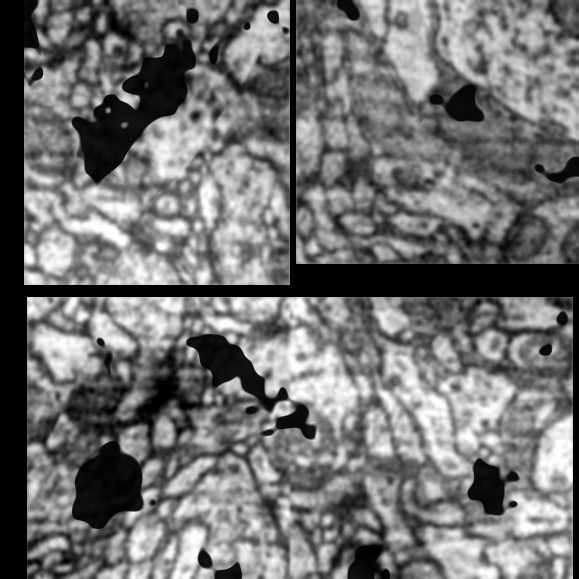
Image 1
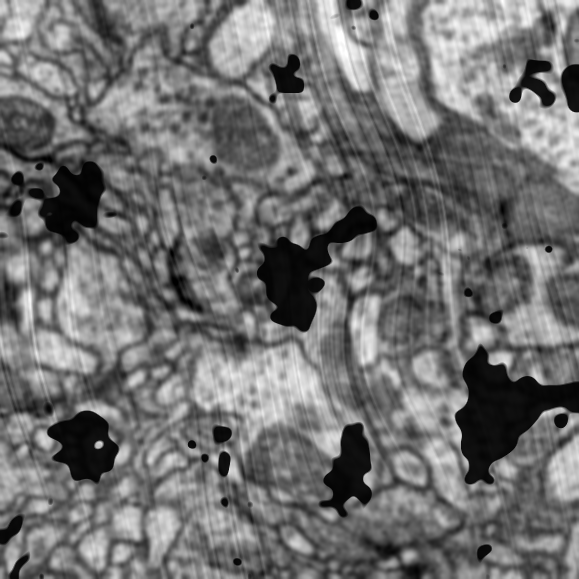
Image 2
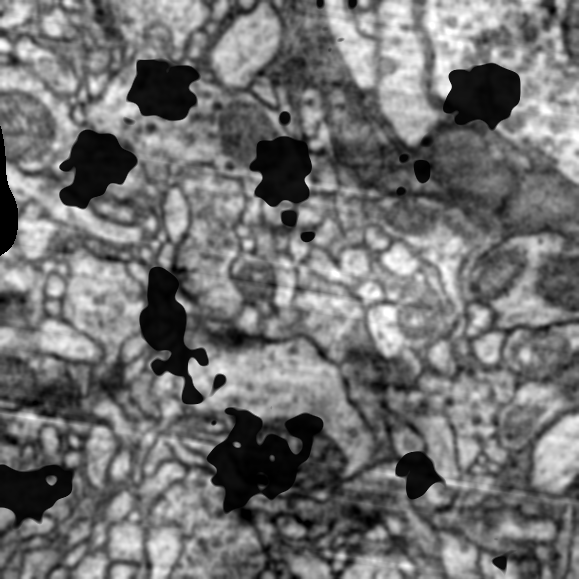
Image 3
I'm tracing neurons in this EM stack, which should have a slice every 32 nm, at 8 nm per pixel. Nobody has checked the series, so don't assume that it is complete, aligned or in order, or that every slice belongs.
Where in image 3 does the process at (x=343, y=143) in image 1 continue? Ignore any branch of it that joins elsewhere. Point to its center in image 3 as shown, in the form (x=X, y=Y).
(x=327, y=181)

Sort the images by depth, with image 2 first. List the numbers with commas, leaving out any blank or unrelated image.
2, 3, 1

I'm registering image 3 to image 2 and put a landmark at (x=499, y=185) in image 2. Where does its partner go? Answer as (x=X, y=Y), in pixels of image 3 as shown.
(x=501, y=179)

